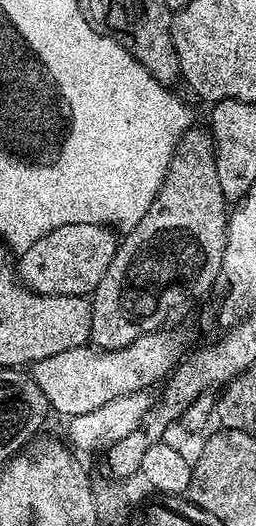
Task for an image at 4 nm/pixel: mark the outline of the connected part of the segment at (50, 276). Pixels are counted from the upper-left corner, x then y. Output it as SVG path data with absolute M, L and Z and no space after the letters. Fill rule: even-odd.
M73 223L49 231L49 235L37 239L37 243L18 258L19 280L41 295L87 297L95 292L105 271L109 271L109 263L113 263L117 237L111 232L108 226L93 223Z

